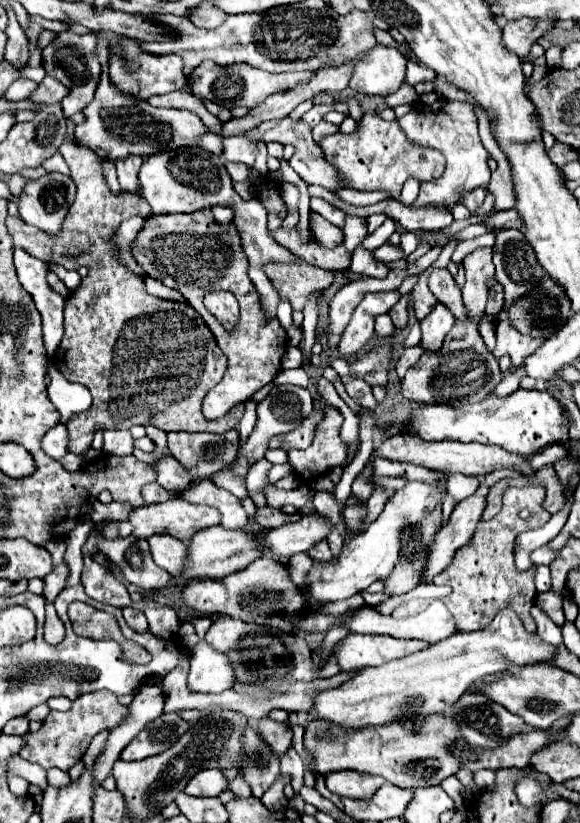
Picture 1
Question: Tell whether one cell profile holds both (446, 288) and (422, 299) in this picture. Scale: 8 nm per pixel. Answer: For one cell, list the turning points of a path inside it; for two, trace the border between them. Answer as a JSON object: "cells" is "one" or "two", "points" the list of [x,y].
{"cells":"two","points":[[432,268],[431,270],[429,270],[428,287],[429,290],[435,295],[435,298],[437,298],[438,302]]}

